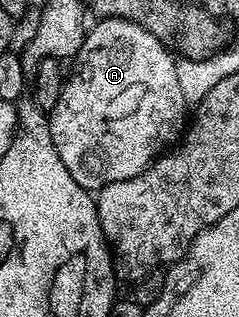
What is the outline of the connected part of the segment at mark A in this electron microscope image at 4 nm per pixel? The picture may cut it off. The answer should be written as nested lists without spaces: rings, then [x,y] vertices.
[[[105,17],[96,22],[92,29],[90,26],[86,30],[74,62],[75,74],[64,80],[63,93],[49,113],[53,147],[57,147],[61,163],[65,163],[65,171],[88,191],[98,191],[109,183],[121,183],[133,179],[133,175],[141,175],[141,171],[182,138],[189,121],[189,106],[185,95],[181,95],[181,83],[177,83],[179,66],[176,58],[171,58],[172,50],[148,29],[132,21]]]

